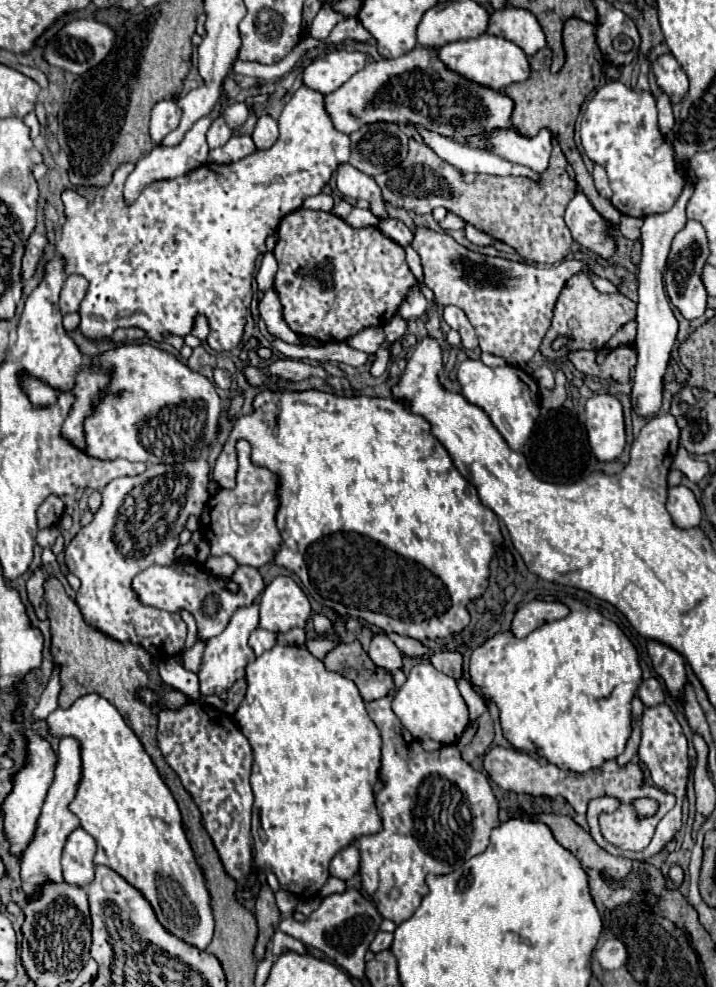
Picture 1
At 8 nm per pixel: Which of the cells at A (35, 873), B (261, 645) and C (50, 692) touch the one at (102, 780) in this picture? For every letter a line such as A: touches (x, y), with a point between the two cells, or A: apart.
A: touches (78, 780)
B: apart
C: touches (50, 713)

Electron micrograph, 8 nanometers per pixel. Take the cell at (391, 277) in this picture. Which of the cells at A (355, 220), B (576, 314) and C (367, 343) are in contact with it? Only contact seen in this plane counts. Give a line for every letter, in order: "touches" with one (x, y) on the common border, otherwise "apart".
A: touches (358, 227)
B: apart
C: touches (364, 328)

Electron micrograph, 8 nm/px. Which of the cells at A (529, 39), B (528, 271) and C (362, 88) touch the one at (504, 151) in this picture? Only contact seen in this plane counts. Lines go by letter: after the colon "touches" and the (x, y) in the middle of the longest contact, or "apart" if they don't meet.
A: apart
B: apart
C: touches (486, 130)

